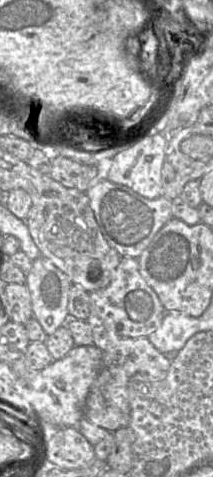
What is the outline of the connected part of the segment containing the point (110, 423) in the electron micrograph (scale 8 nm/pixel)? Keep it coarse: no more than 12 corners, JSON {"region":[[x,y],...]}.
{"region":[[147,337],[102,351],[85,418],[109,432],[127,427],[128,381],[156,380],[171,361]]}

